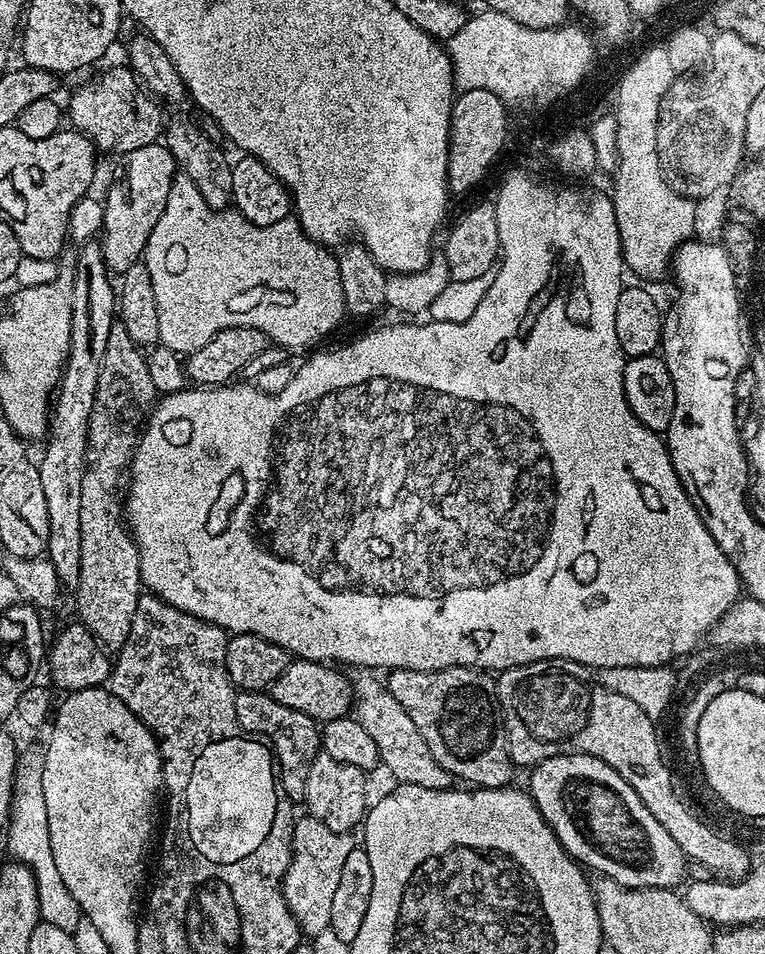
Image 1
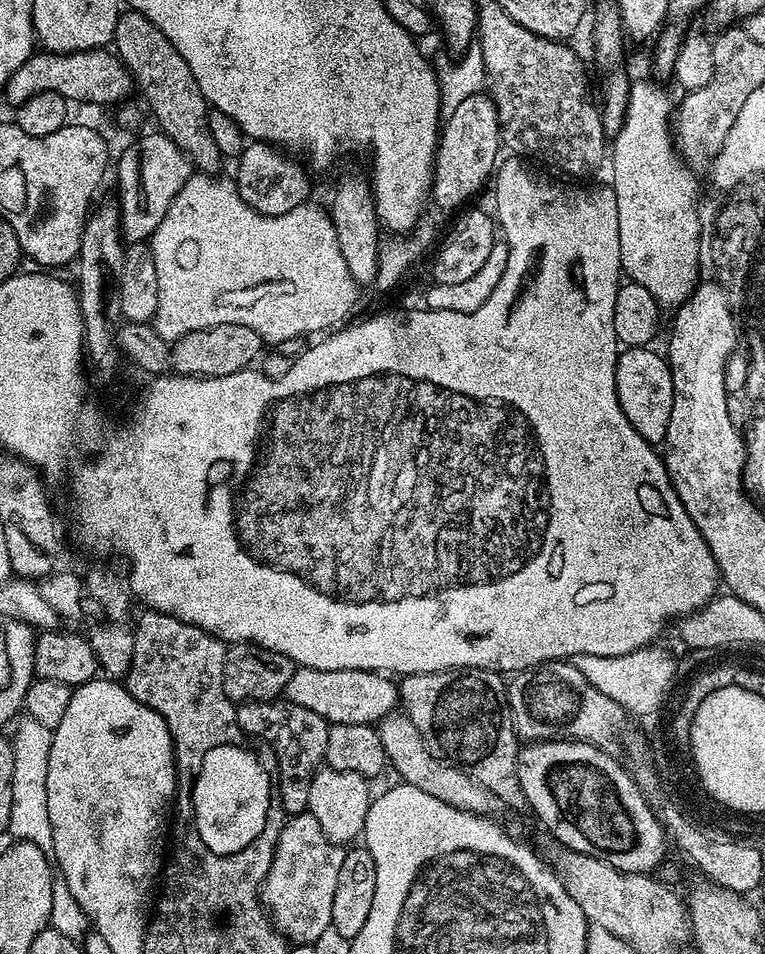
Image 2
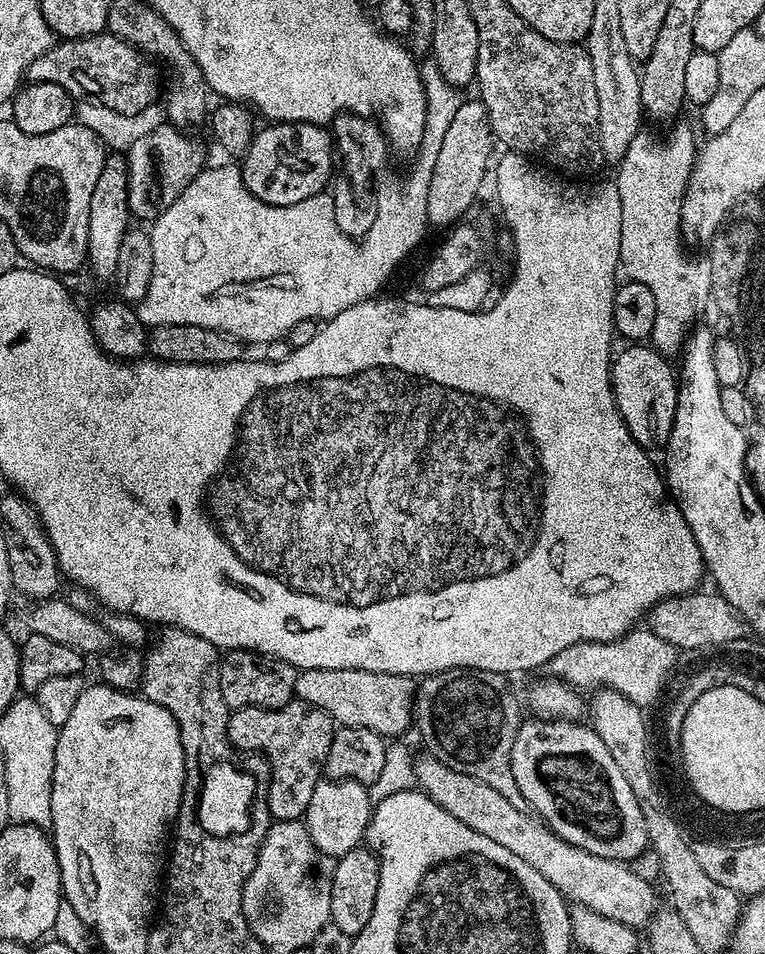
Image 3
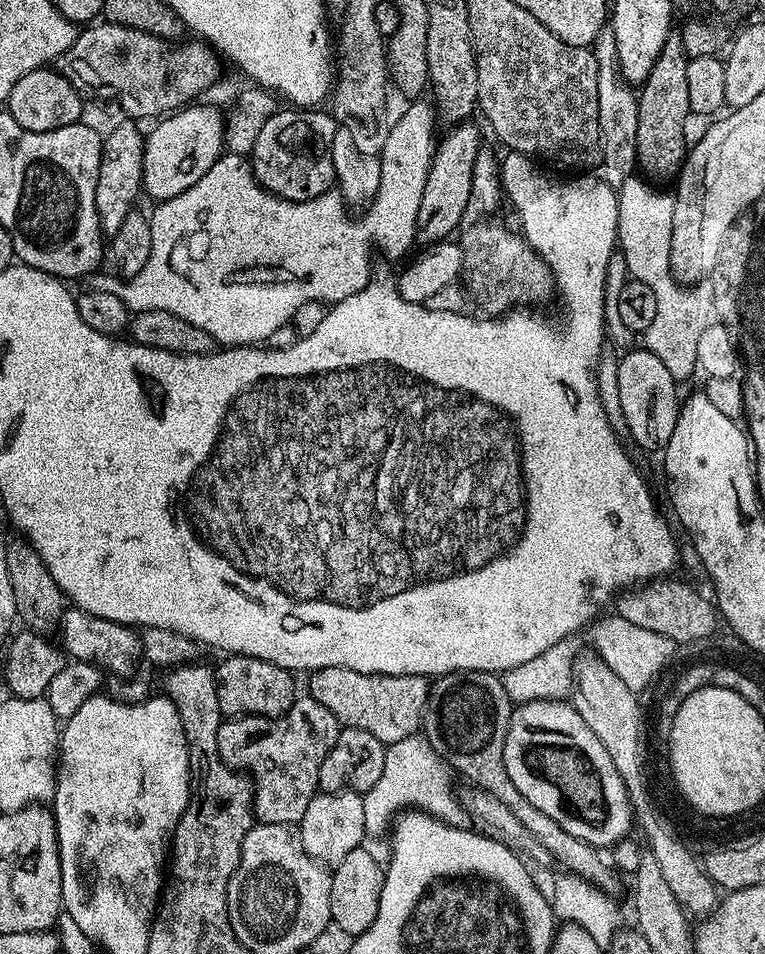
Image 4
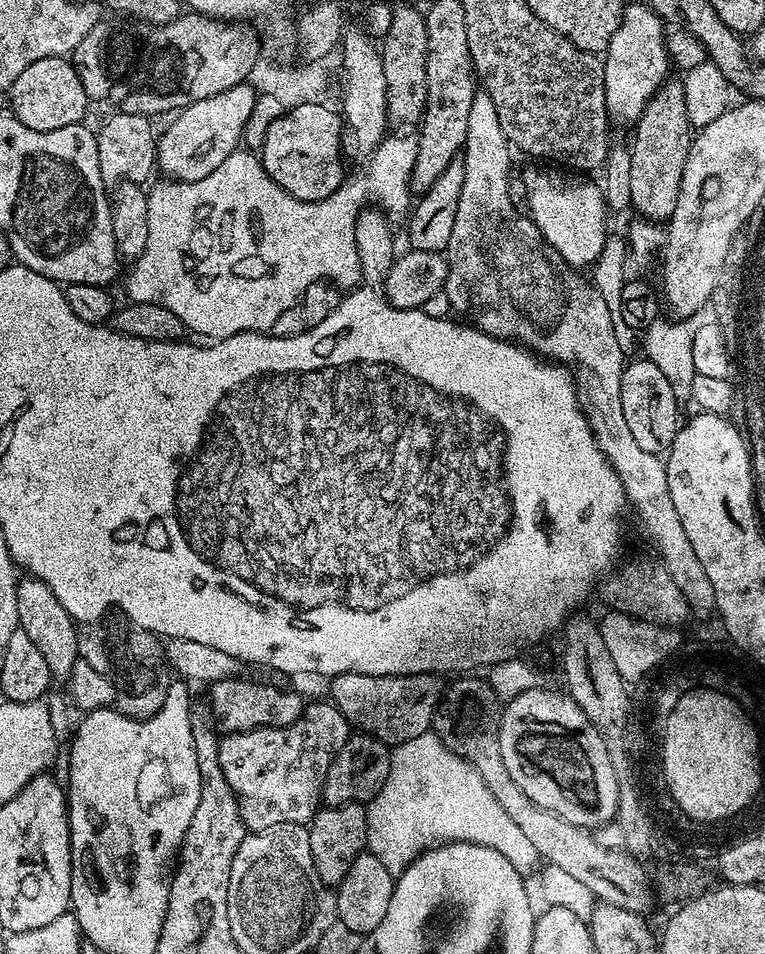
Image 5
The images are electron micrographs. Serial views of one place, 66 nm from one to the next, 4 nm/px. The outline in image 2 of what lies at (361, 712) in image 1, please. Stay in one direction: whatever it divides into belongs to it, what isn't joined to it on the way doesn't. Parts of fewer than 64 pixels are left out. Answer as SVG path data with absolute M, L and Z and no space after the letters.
M403 714L386 716L380 721L378 731L385 761L400 775L397 777L403 783L431 794L433 798L446 802L448 806L475 812L477 816L488 816L495 808L501 807L498 797L490 790L486 790L486 786L470 778L470 774L462 774L462 770L450 766L445 760L434 758L434 754L430 754L430 750L424 744L422 734L418 734L418 726L414 726L414 722L410 722L408 716Z

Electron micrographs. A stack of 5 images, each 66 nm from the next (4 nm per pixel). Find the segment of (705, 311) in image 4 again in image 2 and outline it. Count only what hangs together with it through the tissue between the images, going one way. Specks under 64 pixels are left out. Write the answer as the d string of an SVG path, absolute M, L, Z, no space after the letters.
M633 81L625 120L610 144L612 180L618 205L619 260L623 275L631 282L646 286L663 309L675 310L696 291L700 282L700 214L697 211L698 180L677 152L672 131L672 104L667 92L648 81Z

